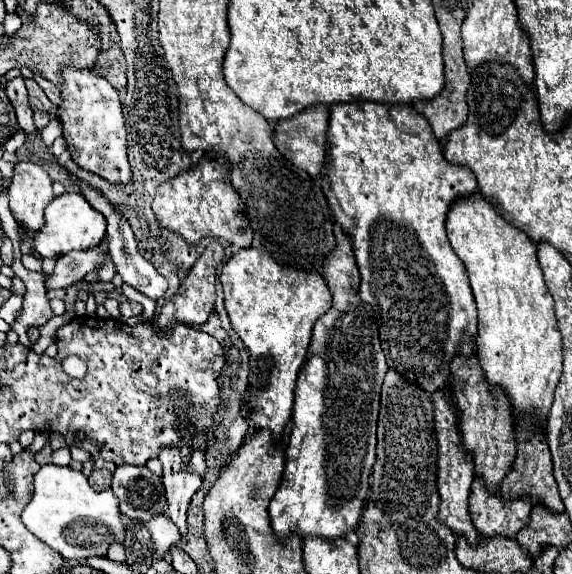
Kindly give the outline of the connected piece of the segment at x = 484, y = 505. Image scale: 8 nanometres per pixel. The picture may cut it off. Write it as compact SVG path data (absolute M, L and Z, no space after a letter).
M480 477L472 483L470 493L470 515L472 523L482 537L504 535L516 537L516 533L528 525L532 501L526 497L504 501L498 491L490 491Z

